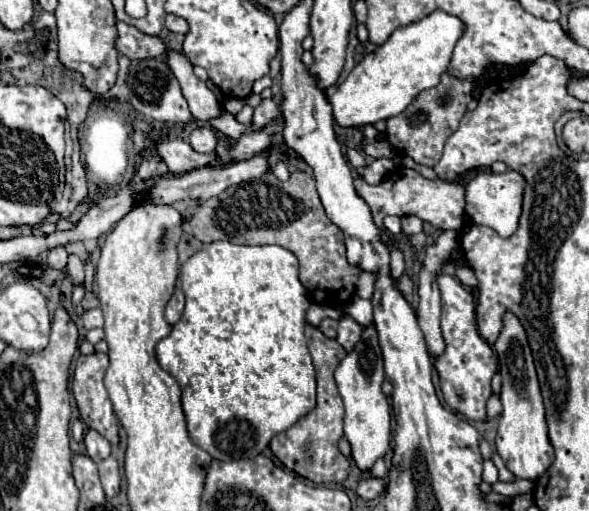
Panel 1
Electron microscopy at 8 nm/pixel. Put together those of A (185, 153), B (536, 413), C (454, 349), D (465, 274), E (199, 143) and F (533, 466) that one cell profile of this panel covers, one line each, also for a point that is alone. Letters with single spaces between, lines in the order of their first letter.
A
B F
C
D
E

